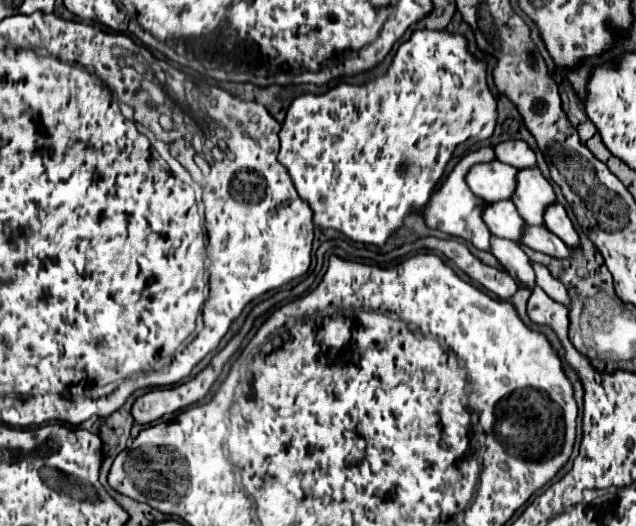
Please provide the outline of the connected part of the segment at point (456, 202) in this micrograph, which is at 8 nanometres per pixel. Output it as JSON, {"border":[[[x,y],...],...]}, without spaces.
{"border":[[[481,148],[477,152],[471,152],[467,154],[455,168],[453,172],[449,174],[449,178],[443,182],[443,186],[439,188],[439,192],[435,192],[429,200],[429,204],[425,206],[425,222],[429,228],[437,228],[445,234],[451,234],[451,236],[459,236],[467,242],[471,242],[475,248],[479,250],[491,250],[491,232],[487,228],[487,224],[483,224],[483,208],[487,206],[485,200],[477,200],[477,196],[467,188],[467,182],[465,182],[465,176],[467,172],[479,164],[479,162],[493,162],[497,160],[495,158],[495,152],[493,148]]]}

